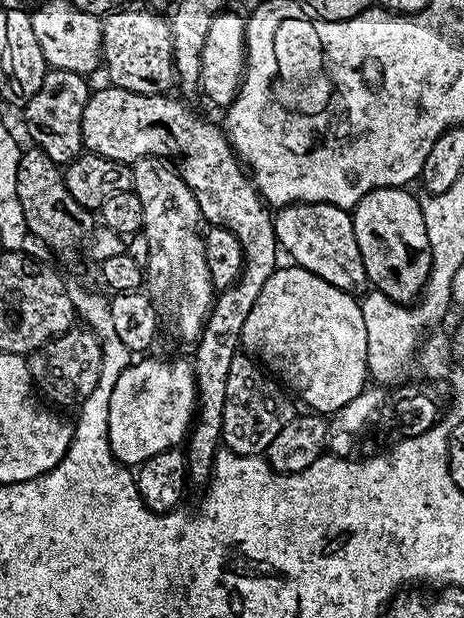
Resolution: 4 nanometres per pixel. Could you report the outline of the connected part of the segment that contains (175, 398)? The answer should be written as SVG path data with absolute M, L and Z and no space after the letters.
M144 356L142 359L132 360L125 371L121 371L121 375L117 379L117 383L113 383L113 391L109 395L109 447L113 451L113 455L121 462L122 465L128 467L138 467L142 465L145 459L149 459L153 455L157 455L166 449L176 448L186 438L192 424L193 418L197 413L197 398L195 395L195 371L190 360L187 361L166 361L163 357Z

